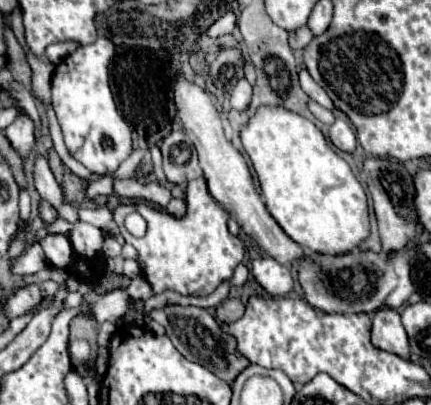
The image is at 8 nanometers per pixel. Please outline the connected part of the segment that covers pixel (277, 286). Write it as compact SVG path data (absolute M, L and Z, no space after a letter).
M269 256L253 260L253 276L273 296L285 296L293 290L293 278L289 268Z

